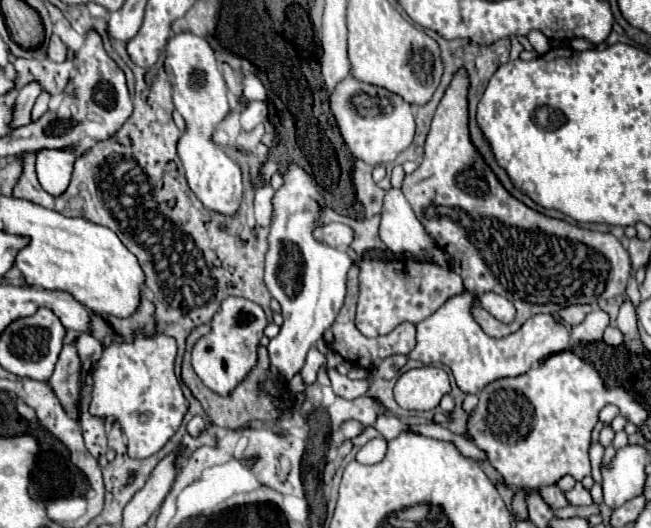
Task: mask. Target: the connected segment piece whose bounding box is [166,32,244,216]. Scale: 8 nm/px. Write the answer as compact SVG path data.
M174 34L168 44L166 74L174 88L174 106L186 122L186 130L178 140L178 156L186 170L186 182L194 196L204 204L206 210L214 210L224 216L234 216L240 210L244 184L240 166L226 154L226 150L212 142L214 130L224 122L230 112L228 88L222 78L222 70L214 58L210 44L194 34Z

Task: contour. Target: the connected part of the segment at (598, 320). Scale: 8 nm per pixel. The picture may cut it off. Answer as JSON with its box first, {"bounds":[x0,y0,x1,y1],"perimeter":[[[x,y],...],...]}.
{"bounds":[570,310,608,342],"perimeter":[[[594,310],[586,316],[584,322],[570,328],[570,338],[574,342],[594,342],[600,340],[608,326],[608,314],[602,310]]]}

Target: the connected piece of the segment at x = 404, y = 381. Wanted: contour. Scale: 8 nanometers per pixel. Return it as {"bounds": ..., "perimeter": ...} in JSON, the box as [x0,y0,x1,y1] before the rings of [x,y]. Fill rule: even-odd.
{"bounds":[394,366,450,410],"perimeter":[[[422,366],[422,368],[412,368],[398,378],[398,382],[394,386],[394,400],[404,410],[434,410],[438,406],[440,398],[448,392],[450,392],[450,380],[442,368]]]}

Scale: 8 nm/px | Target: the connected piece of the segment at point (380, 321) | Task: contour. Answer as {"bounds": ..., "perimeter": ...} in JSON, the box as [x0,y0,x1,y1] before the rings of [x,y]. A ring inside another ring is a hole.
{"bounds":[354,260,464,336],"perimeter":[[[360,260],[354,262],[360,270],[360,298],[358,298],[358,314],[356,328],[364,336],[380,336],[392,332],[402,322],[418,324],[434,314],[448,298],[464,292],[462,278],[450,270],[442,268],[434,262],[420,260]]]}

